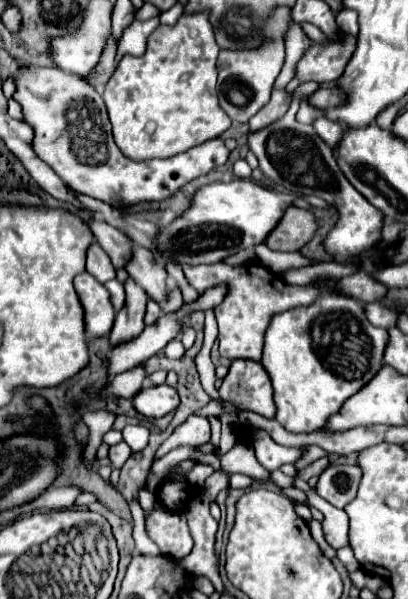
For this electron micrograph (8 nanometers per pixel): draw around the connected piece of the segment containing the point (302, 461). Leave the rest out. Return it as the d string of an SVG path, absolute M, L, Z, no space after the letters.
M317 445L303 446L303 456L295 463L295 467L301 470L314 462L315 460L324 457L327 453Z

